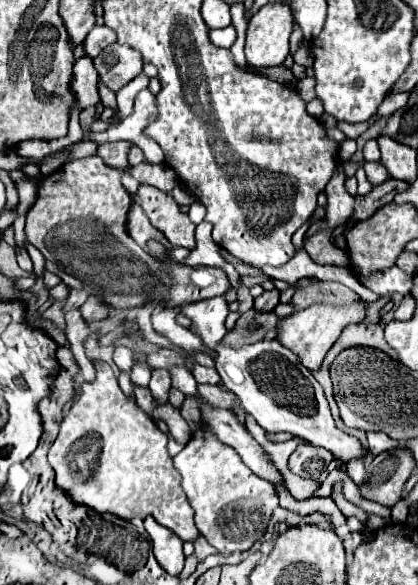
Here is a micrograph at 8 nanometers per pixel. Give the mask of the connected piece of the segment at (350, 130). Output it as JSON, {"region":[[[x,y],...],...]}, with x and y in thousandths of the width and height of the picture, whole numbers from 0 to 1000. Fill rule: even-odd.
{"region":[[[890,198],[883,205],[856,212],[835,212],[823,207],[806,207],[806,217],[837,238],[854,238],[868,226],[907,205]]]}

